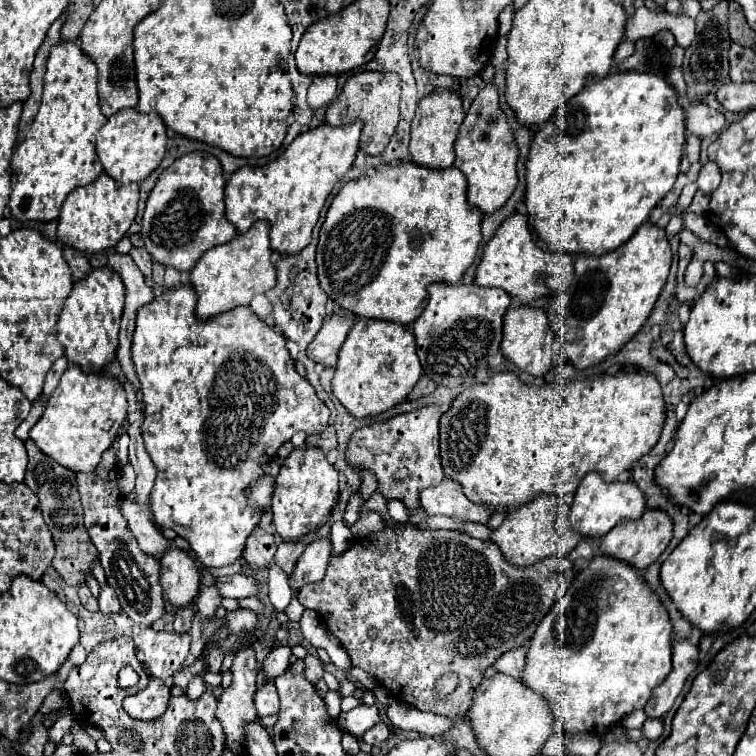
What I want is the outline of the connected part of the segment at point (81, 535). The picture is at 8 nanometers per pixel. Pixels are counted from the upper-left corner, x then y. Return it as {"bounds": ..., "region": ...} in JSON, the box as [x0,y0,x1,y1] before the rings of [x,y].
{"bounds":[24,438,98,586],"region":[[[28,438],[24,444],[26,444],[28,456],[30,456],[24,484],[30,490],[34,490],[34,494],[38,496],[40,506],[42,506],[42,514],[44,514],[44,522],[50,528],[50,532],[54,536],[54,542],[56,542],[56,556],[52,560],[52,566],[56,568],[56,572],[68,584],[78,586],[78,584],[84,582],[84,574],[90,572],[90,566],[92,566],[94,556],[98,554],[98,550],[92,544],[92,540],[88,536],[88,530],[84,526],[80,494],[78,494],[78,488],[76,488],[74,472],[64,468],[64,466],[58,466],[56,460],[52,460],[42,450],[38,450],[38,446],[34,444],[32,438]]]}

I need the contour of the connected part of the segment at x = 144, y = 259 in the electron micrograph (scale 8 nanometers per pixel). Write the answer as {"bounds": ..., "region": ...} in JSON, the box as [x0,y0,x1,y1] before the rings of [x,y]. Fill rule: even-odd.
{"bounds":[130,248,152,276],"region":[[[132,248],[130,250],[130,256],[134,258],[136,266],[142,270],[144,276],[150,276],[152,274],[152,256],[144,248]]]}

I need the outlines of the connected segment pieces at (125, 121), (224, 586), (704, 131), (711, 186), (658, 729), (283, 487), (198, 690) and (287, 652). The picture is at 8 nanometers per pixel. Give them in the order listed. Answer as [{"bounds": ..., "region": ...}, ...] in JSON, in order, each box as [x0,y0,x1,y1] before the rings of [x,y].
[{"bounds":[96,108,166,184],"region":[[[126,108],[108,118],[108,122],[96,134],[96,152],[104,166],[104,172],[122,184],[144,180],[154,172],[166,152],[166,124],[152,110],[142,114],[138,108]]]},{"bounds":[214,574,260,600],"region":[[[234,574],[230,578],[216,578],[214,586],[218,586],[226,598],[236,598],[236,600],[248,598],[248,596],[258,596],[258,592],[260,592],[258,580],[254,576],[246,576],[246,574]]]},{"bounds":[686,104,726,136],"region":[[[698,104],[698,106],[688,106],[686,108],[686,128],[700,136],[712,136],[718,134],[726,128],[726,118],[722,112],[710,108],[708,104]]]},{"bounds":[698,162,720,196],"region":[[[706,162],[698,174],[698,190],[704,196],[710,196],[720,184],[720,174],[718,174],[718,166],[714,166],[714,162]]]},{"bounds":[642,718,664,740],"region":[[[646,718],[644,726],[642,726],[642,732],[648,740],[656,740],[662,734],[662,730],[664,730],[662,718]]]},{"bounds":[272,446,338,540],"region":[[[316,446],[294,448],[284,466],[286,470],[280,470],[276,476],[276,492],[272,502],[274,526],[284,540],[298,540],[328,520],[330,510],[338,498],[338,472],[326,460],[324,450]]]},{"bounds":[186,674,204,698],"region":[[[196,674],[192,680],[190,680],[190,684],[188,684],[188,688],[186,688],[186,694],[190,696],[190,698],[200,698],[200,694],[204,692],[204,680],[202,680],[202,676],[200,674]]]},{"bounds":[264,646,292,678],"region":[[[276,646],[264,660],[264,670],[268,678],[276,678],[280,674],[284,674],[284,670],[288,670],[290,666],[290,656],[292,656],[292,648],[290,646]]]}]

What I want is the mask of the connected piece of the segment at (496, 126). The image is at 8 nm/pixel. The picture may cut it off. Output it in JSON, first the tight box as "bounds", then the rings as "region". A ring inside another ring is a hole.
{"bounds":[454,82,518,214],"region":[[[486,82],[486,86],[478,92],[470,110],[466,112],[466,118],[454,142],[454,150],[454,166],[462,170],[468,178],[468,202],[472,206],[478,206],[484,214],[496,212],[512,196],[518,184],[518,144],[508,124],[508,118],[500,108],[498,88],[492,82]]]}

